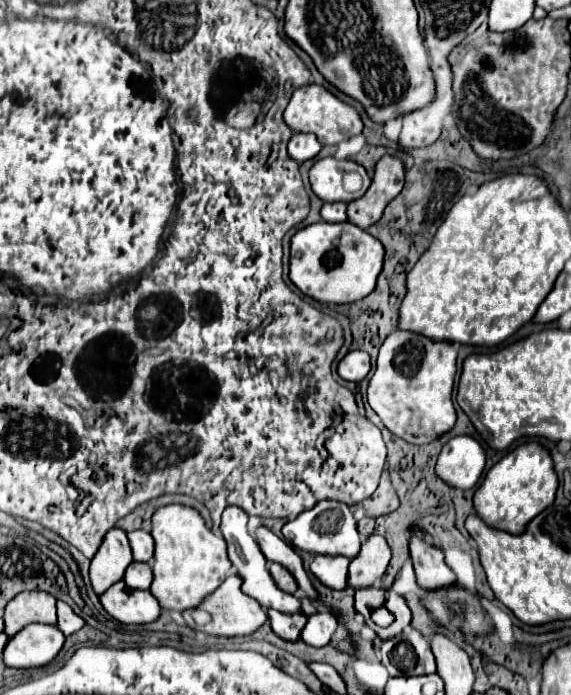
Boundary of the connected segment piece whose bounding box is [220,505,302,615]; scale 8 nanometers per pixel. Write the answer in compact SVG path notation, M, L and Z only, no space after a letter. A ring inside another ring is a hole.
M232 505L232 507L224 509L220 529L222 529L222 535L224 535L226 543L228 543L228 557L230 557L232 565L236 567L238 575L240 575L242 581L244 581L242 591L244 591L246 595L254 597L254 599L256 599L262 607L266 607L266 609L276 609L276 611L288 613L288 615L292 615L292 613L302 613L300 599L294 597L294 595L284 593L284 591L278 589L278 585L272 581L272 577L270 577L270 573L268 573L268 569L266 569L266 557L262 555L262 551L260 551L260 547L256 545L254 537L248 533L246 523L248 523L248 515L246 515L244 509L240 509L238 505Z

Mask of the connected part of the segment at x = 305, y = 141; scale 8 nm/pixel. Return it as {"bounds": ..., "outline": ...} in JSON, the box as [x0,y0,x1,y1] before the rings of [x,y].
{"bounds":[288,133,322,163],"outline":[[[294,133],[292,139],[288,141],[288,153],[298,163],[316,157],[320,149],[322,149],[320,141],[316,141],[316,137],[312,137],[310,133]]]}

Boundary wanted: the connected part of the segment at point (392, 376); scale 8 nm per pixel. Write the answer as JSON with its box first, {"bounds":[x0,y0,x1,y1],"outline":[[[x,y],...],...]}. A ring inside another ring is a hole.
{"bounds":[368,329,456,445],"outline":[[[396,329],[380,347],[378,369],[368,385],[368,403],[394,435],[414,445],[426,445],[456,423],[452,405],[454,373],[454,345],[448,345],[448,341],[428,341],[428,337],[416,337],[416,333]]]}

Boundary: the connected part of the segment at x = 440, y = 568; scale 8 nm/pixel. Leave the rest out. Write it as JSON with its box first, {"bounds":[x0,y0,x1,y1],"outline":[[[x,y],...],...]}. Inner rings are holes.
{"bounds":[410,531,456,591],"outline":[[[412,531],[412,543],[410,543],[410,553],[412,553],[412,563],[416,569],[416,581],[424,591],[436,591],[444,589],[456,583],[456,577],[452,569],[444,563],[444,555],[440,549],[434,545],[422,543],[422,533]]]}

